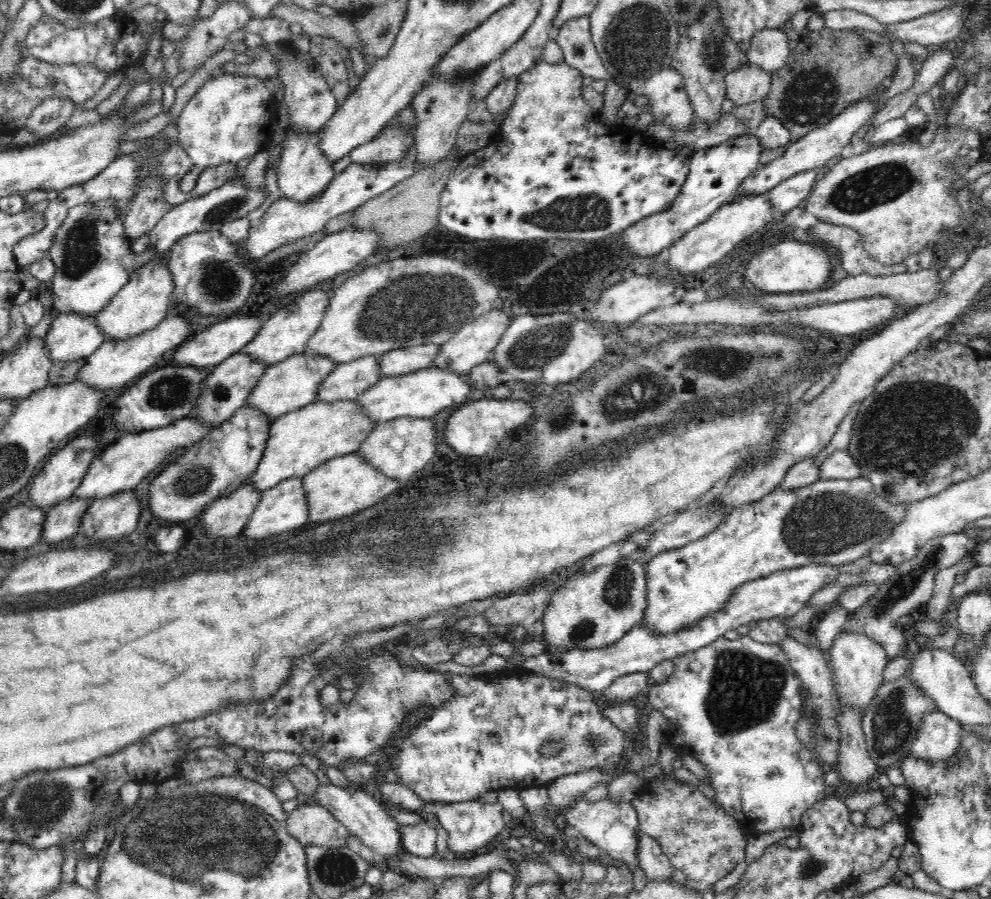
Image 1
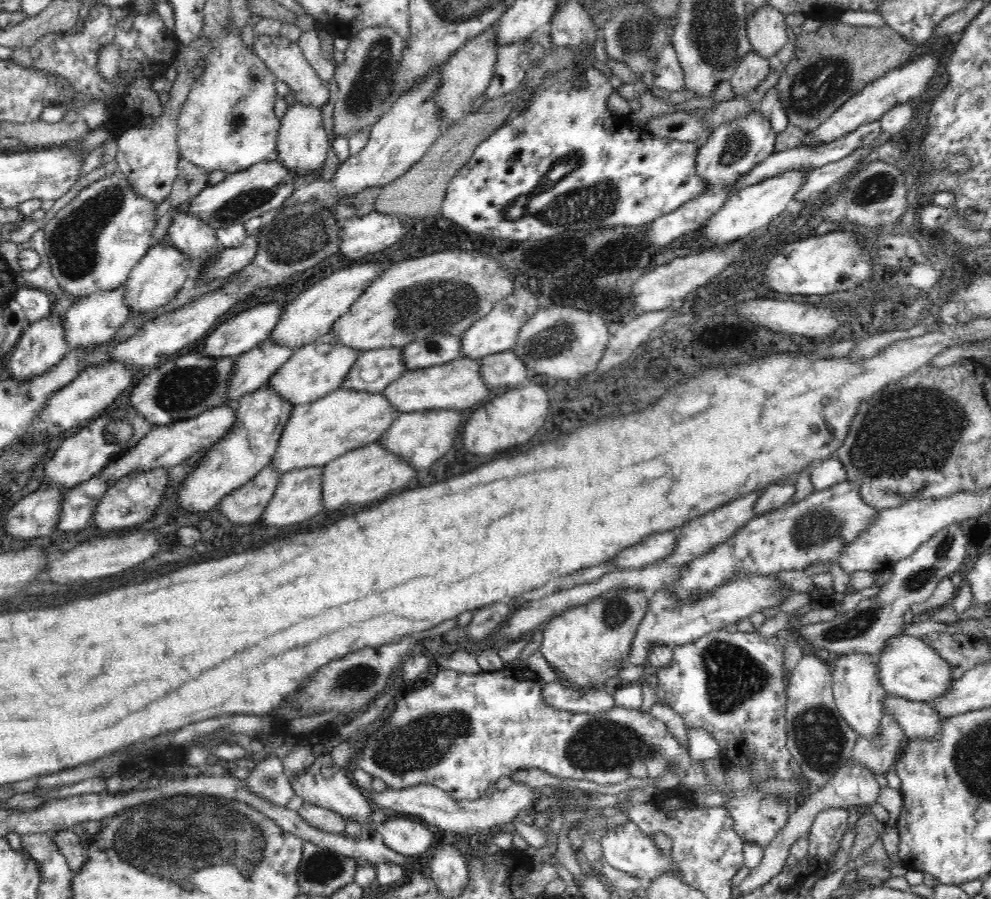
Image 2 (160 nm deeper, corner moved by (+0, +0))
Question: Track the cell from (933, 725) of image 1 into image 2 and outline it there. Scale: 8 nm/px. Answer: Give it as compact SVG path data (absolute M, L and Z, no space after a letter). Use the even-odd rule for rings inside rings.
M895 695L884 700L883 713L892 715L909 739L933 739L944 720L930 704Z

